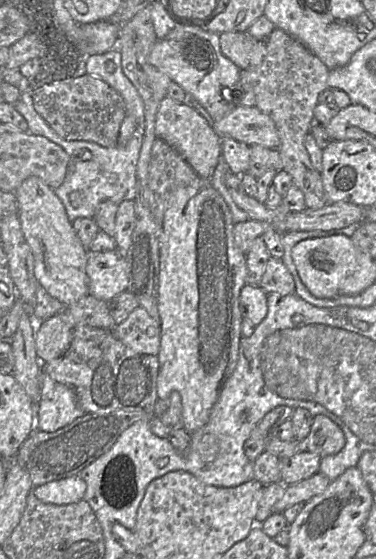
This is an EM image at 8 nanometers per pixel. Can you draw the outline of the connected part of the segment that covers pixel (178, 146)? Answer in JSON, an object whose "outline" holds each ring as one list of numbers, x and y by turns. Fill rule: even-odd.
{"outline":[[165,96,158,107,154,133,156,138,174,148,200,178,204,180,212,178,221,155,222,137,194,108]]}

